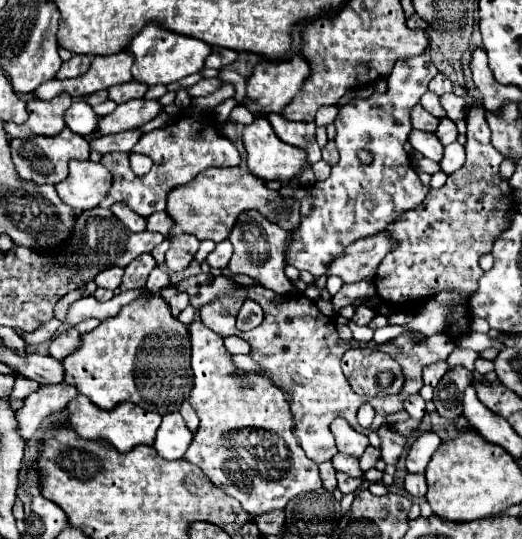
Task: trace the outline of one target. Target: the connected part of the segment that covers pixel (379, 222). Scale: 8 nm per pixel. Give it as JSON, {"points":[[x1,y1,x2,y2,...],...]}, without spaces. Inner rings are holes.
{"points":[[428,53,400,59,400,61,396,61,392,75,388,75,388,91,386,93,376,91,368,99,354,99,352,105,348,103,348,105,340,107,338,117,334,121,340,161,332,167,330,177,326,181,320,181,320,183,314,183,308,187,300,187,298,191,292,191,288,185,284,185,280,189,280,195,300,199,300,225,294,231,290,231,290,239,288,239,288,247,286,247,288,265,294,265,298,271,306,269,314,277,320,277,320,275,324,275,326,265,334,257,344,253,348,243,352,243,360,237,368,237,368,235,376,235,376,233,384,231,386,225,392,223,398,215,402,215,408,209,418,207,424,201,428,187,424,187,420,183,418,173,410,165,408,153,404,151,404,143,408,141,408,133,412,131,410,109,428,91,428,83,436,73,438,71,436,71,434,63,430,61],[362,149,372,153,372,163,366,165,358,159,358,151,362,151]]}

